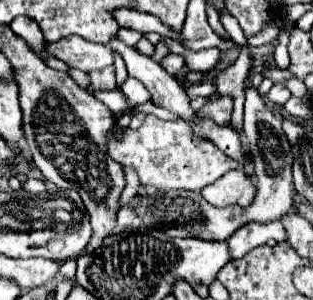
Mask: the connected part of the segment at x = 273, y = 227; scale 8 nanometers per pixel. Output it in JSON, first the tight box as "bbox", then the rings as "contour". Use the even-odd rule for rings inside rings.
{"bbox":[227,220,287,260],"contour":[[[279,220],[273,224],[247,224],[247,226],[239,228],[239,232],[235,232],[227,240],[231,260],[245,256],[249,250],[265,244],[269,238],[273,238],[277,242],[287,242],[285,228]]]}

